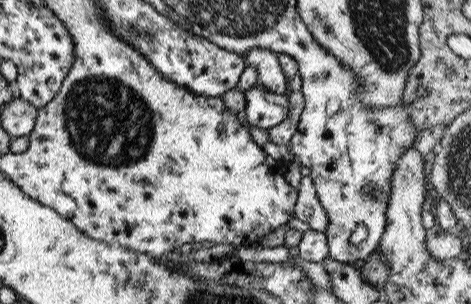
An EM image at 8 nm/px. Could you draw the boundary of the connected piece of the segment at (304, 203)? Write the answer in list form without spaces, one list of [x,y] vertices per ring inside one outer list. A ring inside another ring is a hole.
[[[301,177],[296,192],[293,216],[309,224],[311,230],[323,233],[328,225],[327,215],[317,200],[311,178]]]

